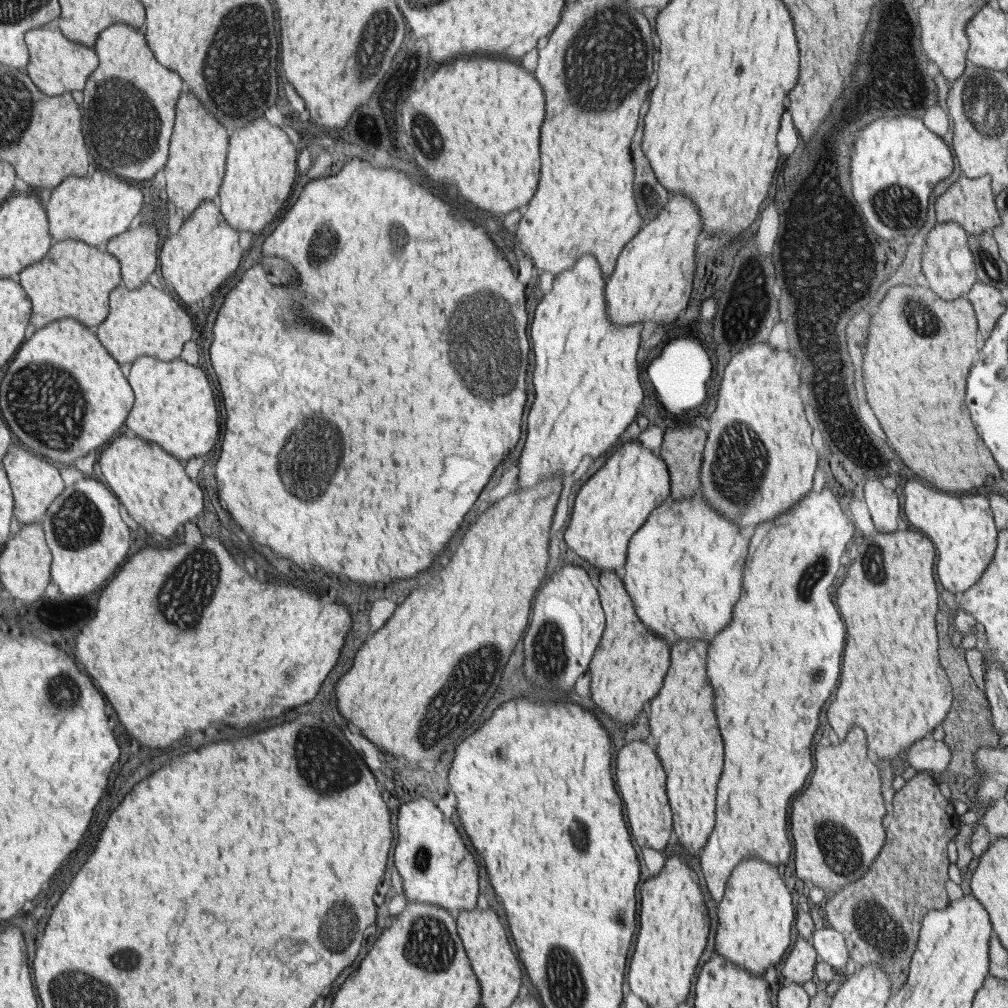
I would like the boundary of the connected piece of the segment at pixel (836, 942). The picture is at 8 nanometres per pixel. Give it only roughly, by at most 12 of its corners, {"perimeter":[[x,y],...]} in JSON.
{"perimeter":[[828,926],[814,930],[810,944],[819,959],[840,970],[847,944]]}

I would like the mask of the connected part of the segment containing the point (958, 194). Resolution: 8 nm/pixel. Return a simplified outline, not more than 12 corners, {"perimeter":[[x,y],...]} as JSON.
{"perimeter":[[988,174],[960,175],[937,198],[938,223],[968,235],[1001,223]]}

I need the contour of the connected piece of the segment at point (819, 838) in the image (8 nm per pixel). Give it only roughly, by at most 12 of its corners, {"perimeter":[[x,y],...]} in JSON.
{"perimeter":[[854,726],[816,748],[790,812],[796,876],[839,892],[886,840],[877,761]]}

